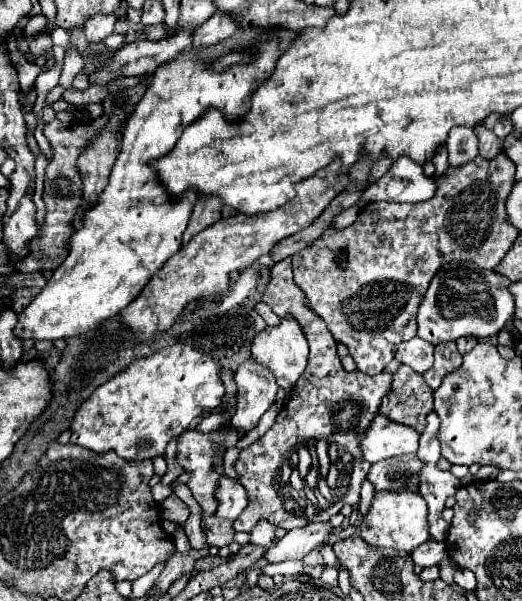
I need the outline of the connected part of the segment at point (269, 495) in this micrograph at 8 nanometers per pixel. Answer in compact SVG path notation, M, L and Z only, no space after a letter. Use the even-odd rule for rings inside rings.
M285 258L271 268L271 280L265 288L263 302L279 318L299 320L297 324L301 324L305 338L309 342L309 364L301 374L301 378L297 380L289 396L289 402L279 412L271 430L255 444L241 450L239 460L235 462L235 468L239 472L239 484L249 492L253 502L241 514L241 518L233 522L233 528L239 532L251 532L253 528L243 528L243 526L255 526L261 518L285 530L293 530L315 520L329 520L329 516L337 514L345 504L355 506L359 502L363 480L371 468L361 460L361 454L357 450L359 436L369 426L373 416L377 416L381 398L387 394L391 386L389 372L381 372L377 376L365 376L363 372L357 370L347 372L341 366L341 360L335 350L337 348L335 338L327 330L325 322L305 304L305 292L301 292L293 280L291 258ZM331 438L333 444L337 446L337 460L335 460L335 466L339 468L337 492L331 492L331 498L325 502L319 502L313 496L297 496L297 490L289 482L291 450L305 440L331 440Z

